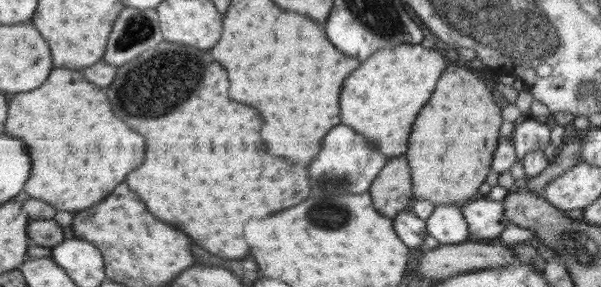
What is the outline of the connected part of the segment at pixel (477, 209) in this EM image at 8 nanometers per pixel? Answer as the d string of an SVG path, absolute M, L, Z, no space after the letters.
M479 195L463 204L461 209L471 242L494 241L510 225L504 217L502 201L492 201Z

